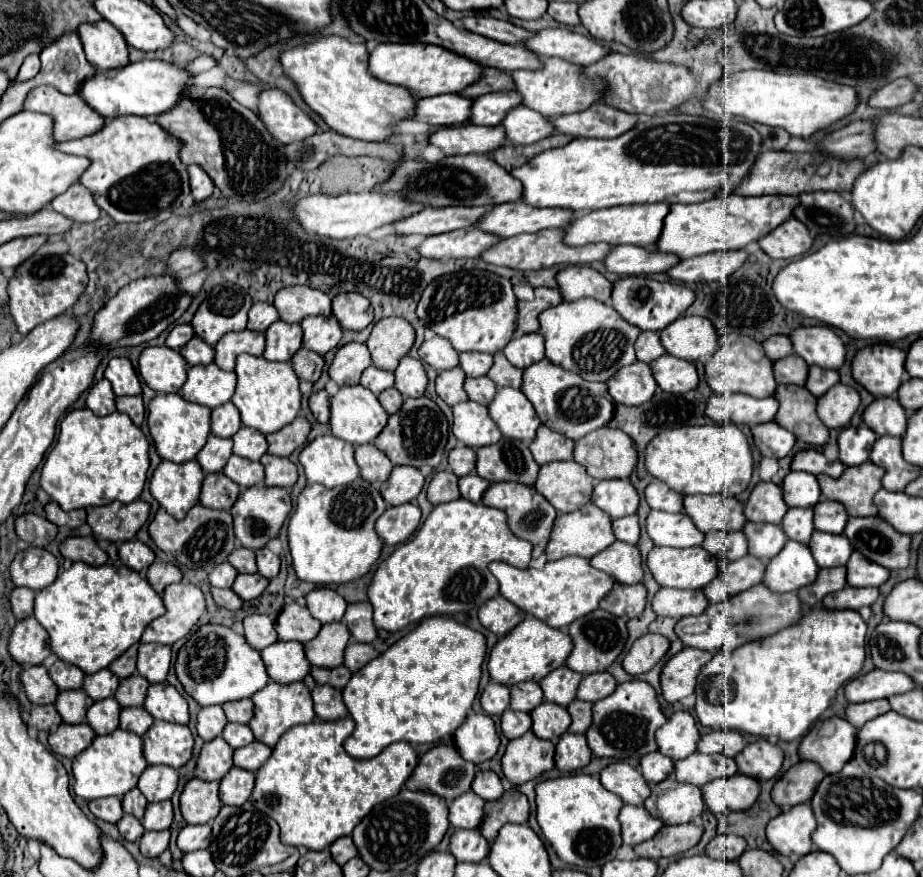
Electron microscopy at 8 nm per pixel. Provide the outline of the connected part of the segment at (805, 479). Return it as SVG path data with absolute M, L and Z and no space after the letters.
M790 472L782 484L784 500L788 506L814 508L822 500L822 490L816 476L808 472Z

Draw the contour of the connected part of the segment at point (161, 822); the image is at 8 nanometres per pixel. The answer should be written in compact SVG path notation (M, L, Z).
M164 800L164 802L156 802L156 804L148 804L146 814L142 818L142 826L146 830L168 830L170 824L174 820L174 812L172 812L172 802Z

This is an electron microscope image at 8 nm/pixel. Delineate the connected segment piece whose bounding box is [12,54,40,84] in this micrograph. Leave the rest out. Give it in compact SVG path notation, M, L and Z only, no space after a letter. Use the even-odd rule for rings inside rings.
M30 54L30 56L24 60L24 64L22 64L18 76L16 76L12 82L14 82L14 84L26 82L26 80L34 78L38 72L40 72L40 58L38 58L38 54Z

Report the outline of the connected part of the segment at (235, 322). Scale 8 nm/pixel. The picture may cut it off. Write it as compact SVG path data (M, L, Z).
M234 284L214 286L196 310L192 326L202 340L214 346L224 334L246 328L252 304L250 294Z

